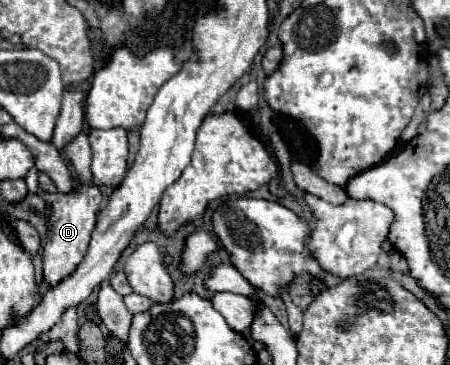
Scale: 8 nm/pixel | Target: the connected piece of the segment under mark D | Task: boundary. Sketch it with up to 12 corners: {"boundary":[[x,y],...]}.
{"boundary":[[80,133],[64,149],[78,175],[70,193],[44,197],[44,281],[60,283],[88,249],[100,187]]}

